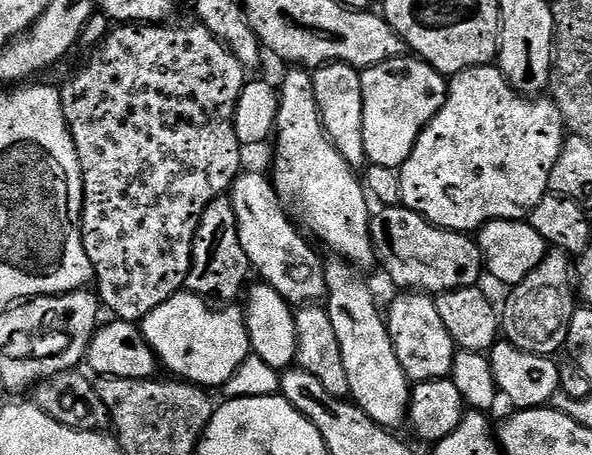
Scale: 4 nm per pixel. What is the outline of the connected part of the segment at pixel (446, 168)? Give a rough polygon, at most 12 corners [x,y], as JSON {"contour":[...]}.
{"contour":[[497,66],[449,81],[402,204],[477,233],[550,192],[564,125]]}

